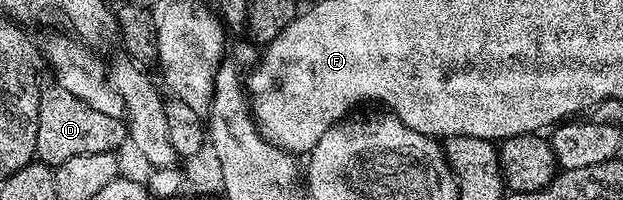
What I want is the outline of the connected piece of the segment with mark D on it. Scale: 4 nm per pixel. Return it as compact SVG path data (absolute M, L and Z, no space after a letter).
M47 81L40 92L38 105L38 131L36 132L37 161L57 168L64 160L72 160L72 156L84 156L96 152L114 152L121 142L128 138L128 127L122 118L104 116L104 112L96 112L96 108L88 108L84 100L76 100L72 92L60 88L56 81Z

